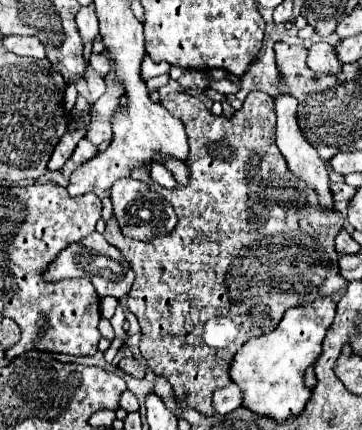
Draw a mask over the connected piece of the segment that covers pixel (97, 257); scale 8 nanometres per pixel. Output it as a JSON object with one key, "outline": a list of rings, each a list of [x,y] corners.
{"outline":[[[90,233],[88,237],[84,237],[84,241],[76,243],[76,245],[70,245],[68,249],[64,249],[60,253],[60,257],[50,265],[50,269],[46,269],[44,277],[48,281],[54,281],[54,279],[66,279],[66,277],[88,277],[98,293],[98,297],[116,297],[116,299],[122,299],[132,283],[134,283],[134,273],[132,269],[128,267],[128,263],[124,261],[124,257],[120,255],[120,251],[116,251],[116,247],[108,245],[108,241],[104,241],[104,237],[100,233]]]}

